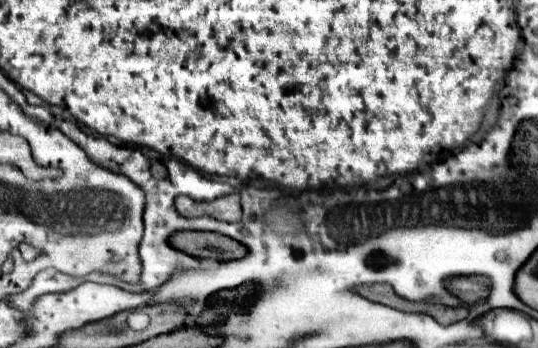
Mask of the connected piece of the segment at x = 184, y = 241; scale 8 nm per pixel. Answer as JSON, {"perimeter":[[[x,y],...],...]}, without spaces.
{"perimeter":[[[179,231],[171,237],[171,245],[199,259],[233,261],[247,255],[247,247],[239,241],[211,231]]]}

